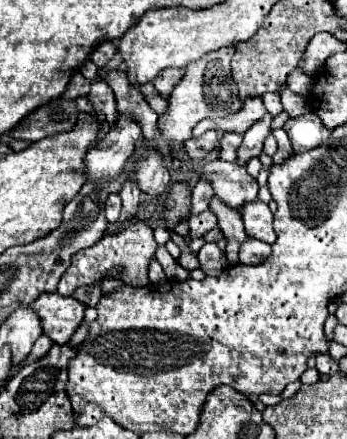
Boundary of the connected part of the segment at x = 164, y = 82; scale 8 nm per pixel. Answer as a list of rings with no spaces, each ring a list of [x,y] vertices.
[[[165,69],[161,71],[161,75],[157,75],[157,79],[153,81],[153,87],[155,91],[163,97],[163,99],[169,99],[169,93],[171,89],[175,87],[175,83],[185,75],[185,69]]]

